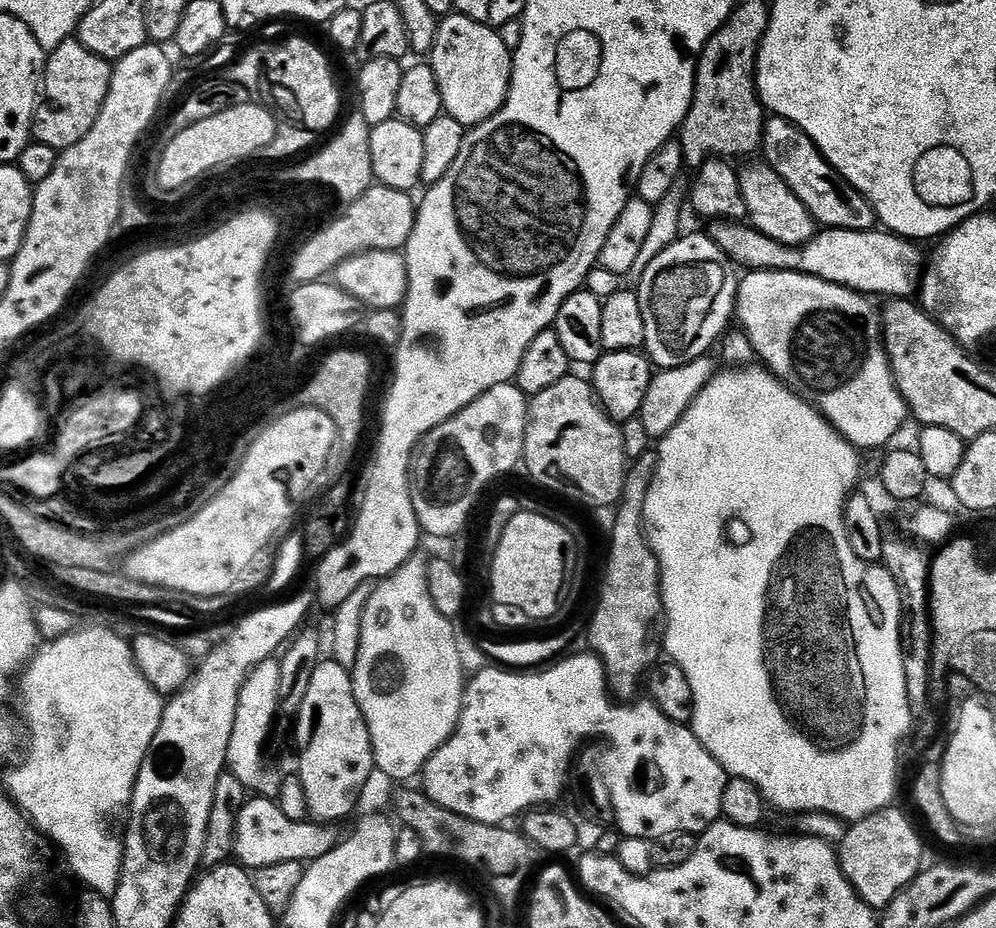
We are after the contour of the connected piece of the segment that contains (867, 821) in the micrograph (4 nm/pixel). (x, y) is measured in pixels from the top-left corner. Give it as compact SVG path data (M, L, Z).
M896 806L855 821L839 843L840 868L860 897L874 910L887 908L893 898L911 884L923 869L924 846L907 816Z

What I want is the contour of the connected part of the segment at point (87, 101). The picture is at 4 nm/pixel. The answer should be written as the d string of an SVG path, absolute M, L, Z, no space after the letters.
M69 38L47 57L42 81L42 99L32 121L35 143L57 150L73 148L96 124L108 97L113 65L94 54L79 39Z

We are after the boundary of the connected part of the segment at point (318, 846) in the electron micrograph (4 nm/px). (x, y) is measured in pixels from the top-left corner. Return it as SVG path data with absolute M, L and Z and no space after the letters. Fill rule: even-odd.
M252 798L245 803L238 818L234 856L243 867L249 870L272 867L284 862L311 862L330 854L340 843L341 833L335 832L328 822L313 822L311 819L294 822L282 814L275 799Z

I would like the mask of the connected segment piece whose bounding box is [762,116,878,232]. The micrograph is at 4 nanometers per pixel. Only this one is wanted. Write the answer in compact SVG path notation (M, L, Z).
M772 116L764 126L763 152L763 159L808 207L817 225L859 232L871 232L877 227L876 212L866 197L828 163L815 142L796 125L781 116Z

